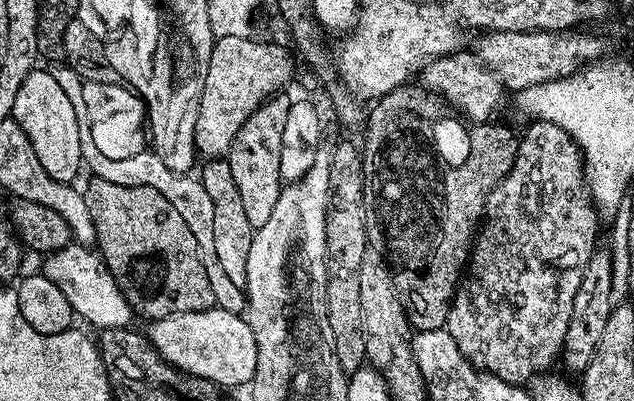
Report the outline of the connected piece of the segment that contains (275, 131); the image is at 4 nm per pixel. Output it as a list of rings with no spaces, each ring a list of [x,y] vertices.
[[[282,92],[268,98],[239,128],[235,140],[229,145],[227,161],[231,176],[239,187],[239,197],[243,200],[243,209],[247,211],[247,220],[256,228],[271,220],[271,211],[275,209],[275,200],[279,200],[283,189],[281,177],[281,145],[283,128],[287,125],[287,112],[291,101],[290,95]]]

